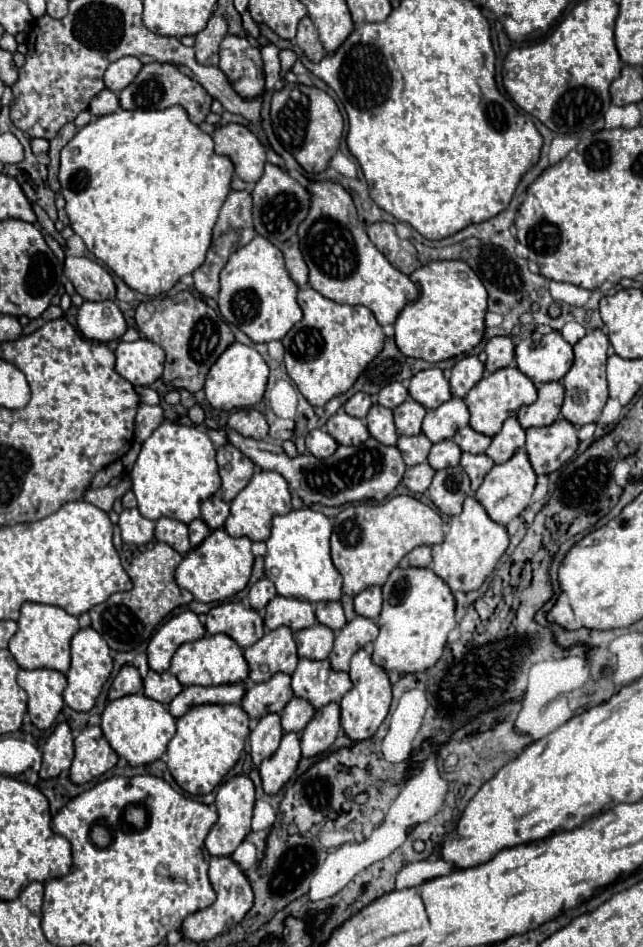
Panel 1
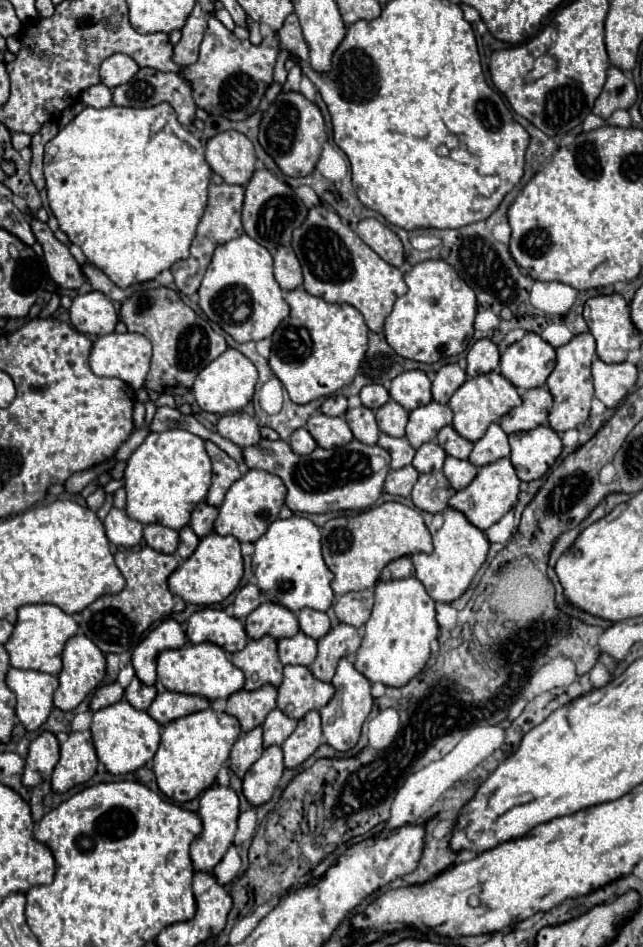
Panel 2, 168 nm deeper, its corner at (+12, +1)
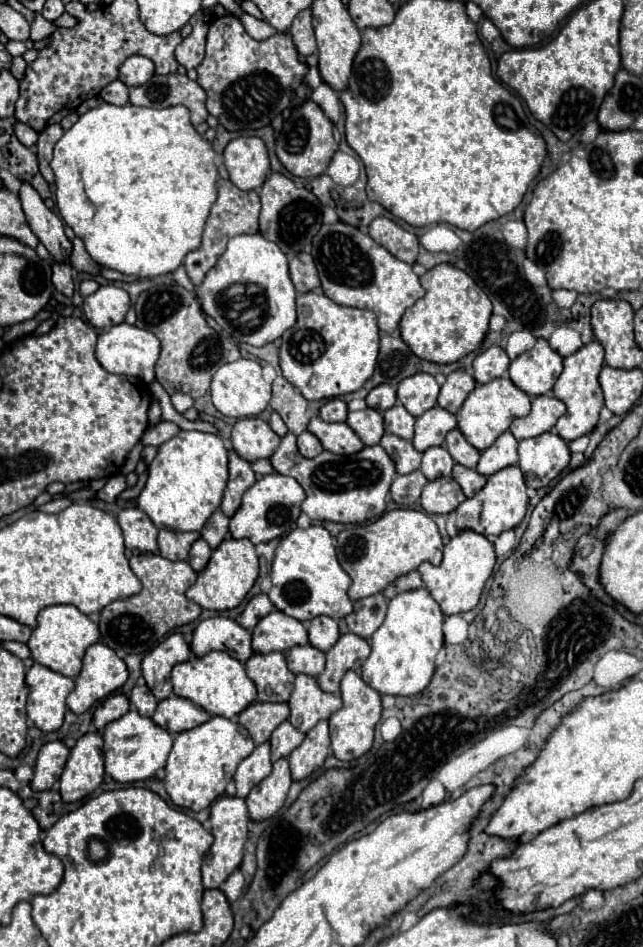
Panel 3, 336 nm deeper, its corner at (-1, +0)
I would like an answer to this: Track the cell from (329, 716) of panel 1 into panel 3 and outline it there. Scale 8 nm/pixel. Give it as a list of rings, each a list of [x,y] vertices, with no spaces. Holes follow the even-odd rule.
[[[323,719],[311,731],[307,731],[305,741],[289,755],[291,777],[293,779],[309,777],[315,769],[323,767],[329,753],[331,753],[329,727],[327,727],[327,721]]]

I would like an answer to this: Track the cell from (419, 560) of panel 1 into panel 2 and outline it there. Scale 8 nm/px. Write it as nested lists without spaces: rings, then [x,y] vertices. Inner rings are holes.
[[[404,556],[404,558],[398,558],[398,560],[390,562],[390,564],[388,564],[388,570],[390,570],[392,578],[408,578],[408,576],[412,576],[414,566],[412,566],[410,558]]]

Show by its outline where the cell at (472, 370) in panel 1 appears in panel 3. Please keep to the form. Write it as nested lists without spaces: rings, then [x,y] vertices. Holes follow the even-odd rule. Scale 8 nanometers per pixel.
[[[457,369],[453,373],[447,375],[447,381],[445,385],[441,387],[441,393],[439,393],[439,407],[451,411],[451,413],[457,413],[465,401],[465,397],[475,389],[475,379],[465,373],[463,369]]]

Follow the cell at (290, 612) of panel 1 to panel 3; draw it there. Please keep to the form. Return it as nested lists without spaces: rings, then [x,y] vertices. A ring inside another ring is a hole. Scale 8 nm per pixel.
[[[273,609],[265,615],[253,629],[253,649],[257,653],[287,651],[295,645],[307,643],[307,629],[301,621],[287,617],[285,613]]]

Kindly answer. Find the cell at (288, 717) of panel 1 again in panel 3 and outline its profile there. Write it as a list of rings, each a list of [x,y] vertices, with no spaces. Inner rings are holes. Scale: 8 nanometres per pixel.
[[[283,721],[273,733],[271,733],[271,761],[277,761],[281,757],[287,757],[295,747],[303,743],[305,735],[295,729],[289,721]]]

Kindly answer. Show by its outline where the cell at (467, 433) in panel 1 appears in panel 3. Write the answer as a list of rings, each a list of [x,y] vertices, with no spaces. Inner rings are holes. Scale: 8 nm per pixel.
[[[453,429],[447,439],[445,439],[445,447],[451,453],[453,461],[465,467],[477,467],[481,453],[465,439],[465,435],[459,429]]]

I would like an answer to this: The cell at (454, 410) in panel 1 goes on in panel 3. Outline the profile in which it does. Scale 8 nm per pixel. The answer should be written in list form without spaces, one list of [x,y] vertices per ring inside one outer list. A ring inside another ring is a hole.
[[[437,405],[415,419],[413,445],[417,451],[427,451],[429,447],[443,445],[445,435],[455,427],[457,427],[457,417]]]

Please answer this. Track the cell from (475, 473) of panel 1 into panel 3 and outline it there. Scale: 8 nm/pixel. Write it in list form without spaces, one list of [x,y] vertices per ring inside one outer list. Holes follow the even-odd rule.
[[[455,465],[455,469],[453,469],[453,477],[455,477],[455,481],[461,485],[461,489],[463,489],[463,493],[467,495],[467,497],[473,497],[485,483],[487,483],[487,477],[485,475],[481,475],[481,473],[477,473],[475,469],[469,469],[469,467],[463,467],[463,465]]]

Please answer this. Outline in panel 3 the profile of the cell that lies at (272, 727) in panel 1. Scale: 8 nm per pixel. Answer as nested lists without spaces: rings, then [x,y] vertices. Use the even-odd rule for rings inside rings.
[[[265,741],[259,747],[255,747],[255,751],[239,763],[237,773],[235,773],[237,797],[245,799],[249,795],[249,791],[271,773],[269,751],[271,751],[271,743]]]

